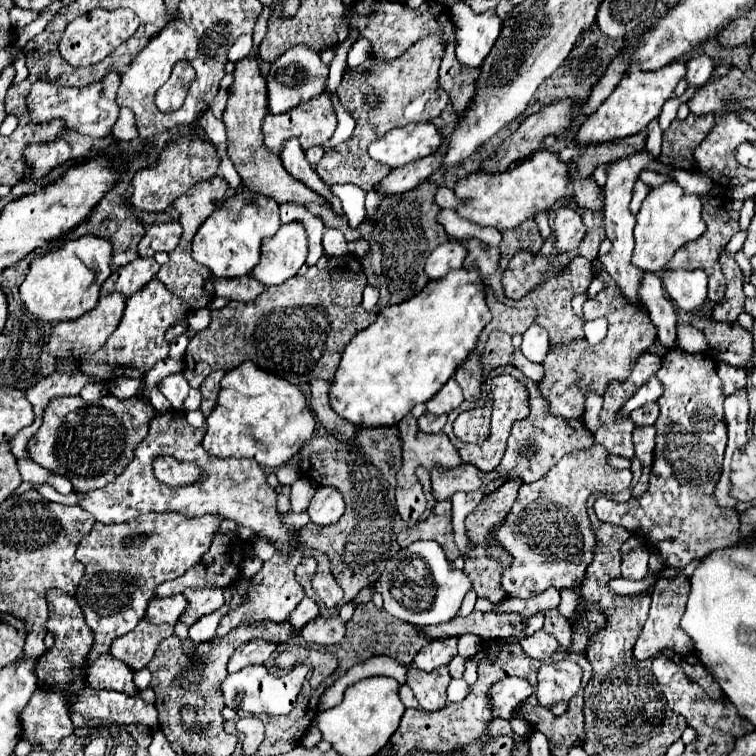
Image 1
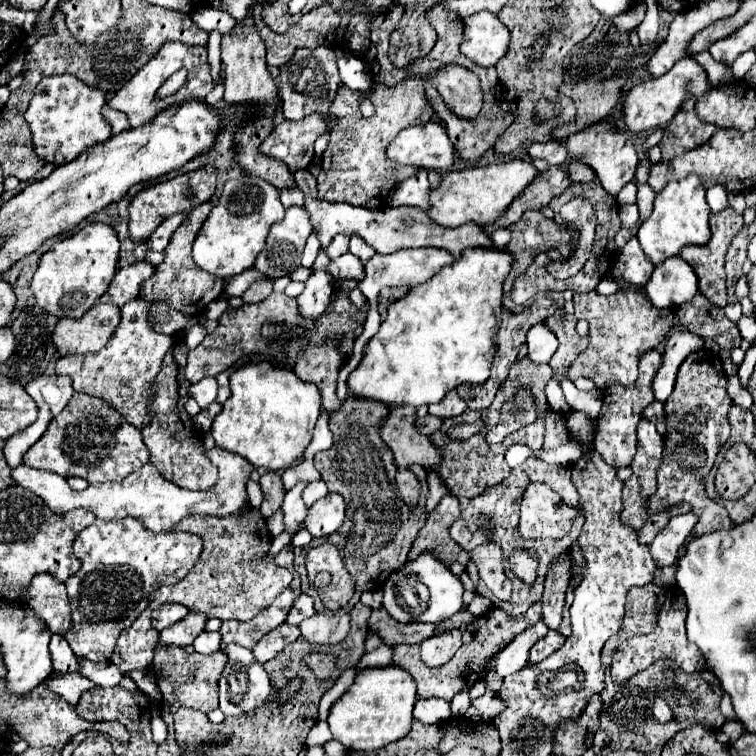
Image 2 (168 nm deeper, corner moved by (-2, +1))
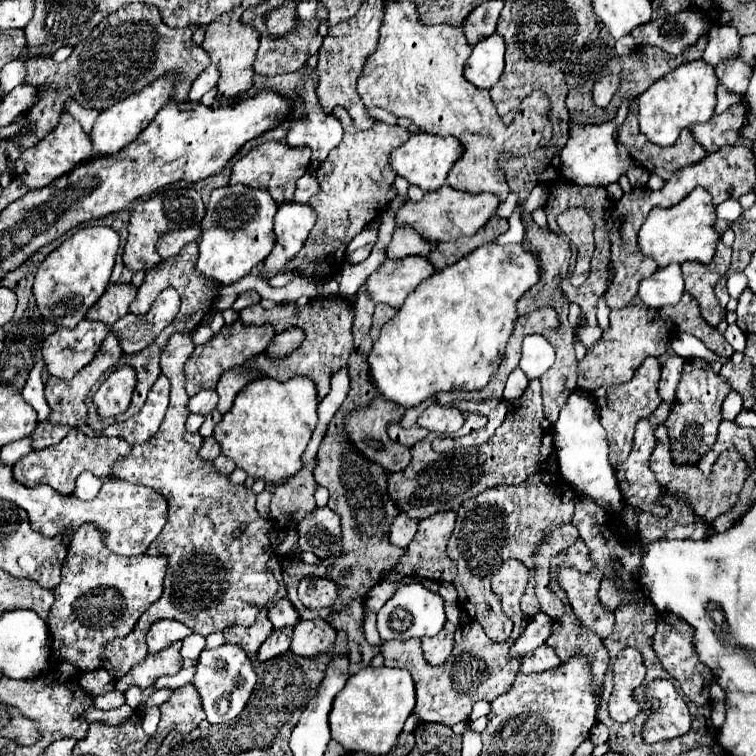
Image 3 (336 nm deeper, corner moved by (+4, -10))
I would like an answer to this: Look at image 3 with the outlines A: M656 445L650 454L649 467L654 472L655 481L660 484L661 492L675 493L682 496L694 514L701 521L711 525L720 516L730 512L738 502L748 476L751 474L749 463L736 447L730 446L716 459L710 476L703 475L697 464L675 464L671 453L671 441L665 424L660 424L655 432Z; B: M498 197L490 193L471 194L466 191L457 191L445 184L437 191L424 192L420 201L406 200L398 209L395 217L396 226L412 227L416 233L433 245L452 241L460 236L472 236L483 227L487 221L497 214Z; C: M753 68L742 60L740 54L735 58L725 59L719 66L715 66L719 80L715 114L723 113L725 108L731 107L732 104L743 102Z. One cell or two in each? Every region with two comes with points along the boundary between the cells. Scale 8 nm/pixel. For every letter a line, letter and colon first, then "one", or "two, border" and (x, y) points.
A: one
B: one
C: two, border (719, 84), (729, 92), (744, 96)

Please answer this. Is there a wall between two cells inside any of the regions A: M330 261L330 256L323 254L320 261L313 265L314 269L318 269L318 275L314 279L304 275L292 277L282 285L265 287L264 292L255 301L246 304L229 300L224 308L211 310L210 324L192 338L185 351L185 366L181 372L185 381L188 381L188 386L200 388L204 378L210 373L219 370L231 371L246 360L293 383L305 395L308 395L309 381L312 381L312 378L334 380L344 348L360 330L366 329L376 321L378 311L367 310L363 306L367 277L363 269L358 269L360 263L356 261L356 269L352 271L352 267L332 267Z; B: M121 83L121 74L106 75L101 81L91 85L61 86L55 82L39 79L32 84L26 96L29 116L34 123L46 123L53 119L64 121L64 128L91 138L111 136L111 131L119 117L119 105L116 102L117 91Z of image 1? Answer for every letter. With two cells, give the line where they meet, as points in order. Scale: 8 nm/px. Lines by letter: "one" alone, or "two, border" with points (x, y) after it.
A: one
B: one

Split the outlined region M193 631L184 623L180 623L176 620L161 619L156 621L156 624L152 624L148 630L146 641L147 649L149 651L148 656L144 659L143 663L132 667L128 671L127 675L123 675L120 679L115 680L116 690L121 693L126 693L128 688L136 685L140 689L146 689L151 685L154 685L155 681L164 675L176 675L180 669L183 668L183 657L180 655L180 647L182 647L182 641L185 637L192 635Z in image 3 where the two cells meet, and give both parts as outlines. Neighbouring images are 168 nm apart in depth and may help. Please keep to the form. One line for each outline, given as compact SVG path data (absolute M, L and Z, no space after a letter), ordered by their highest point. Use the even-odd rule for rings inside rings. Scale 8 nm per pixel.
M171 619L156 621L156 624L150 626L146 636L149 654L160 653L173 643L182 642L185 637L192 635L192 633L192 629L179 621Z
M178 641L160 653L148 654L143 663L132 667L127 675L115 680L115 689L123 694L134 685L140 689L146 689L154 685L159 677L176 675L183 668L183 657L180 655L182 644Z

